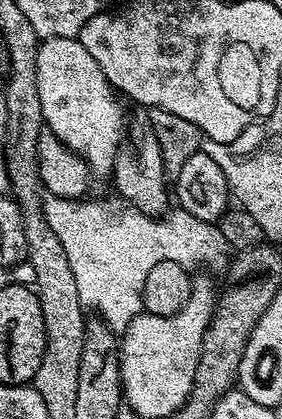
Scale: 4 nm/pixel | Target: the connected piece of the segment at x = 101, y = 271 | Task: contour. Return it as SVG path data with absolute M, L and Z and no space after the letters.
M46 190L41 193L41 207L43 208L44 219L47 220L47 224L50 225L56 236L59 237L59 242L62 244L63 250L67 255L67 260L70 261L71 272L75 275L75 284L79 287L81 305L87 310L92 310L92 308L97 310L99 312L98 317L102 321L108 323L108 325L112 327L115 332L123 332L126 327L129 326L131 320L144 311L144 306L142 304L143 285L144 281L147 280L148 273L151 272L152 268L155 268L155 265L161 264L164 261L174 261L176 263L183 264L186 268L194 268L193 266L199 265L201 265L201 268L203 268L203 265L209 268L217 268L221 265L221 267L224 267L228 263L231 249L228 242L225 240L225 236L223 236L223 232L221 232L216 223L198 220L195 216L191 216L191 214L186 210L180 208L172 209L161 217L153 217L145 215L137 208L134 208L128 204L122 206L123 208L110 210L107 206L93 204L87 201L88 200L77 201L74 198L61 197Z

